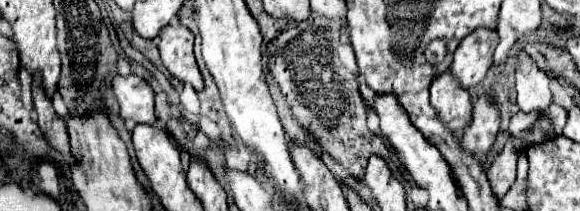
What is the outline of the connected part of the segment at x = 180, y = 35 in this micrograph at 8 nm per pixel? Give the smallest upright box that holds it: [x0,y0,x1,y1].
[159,26,203,92]

